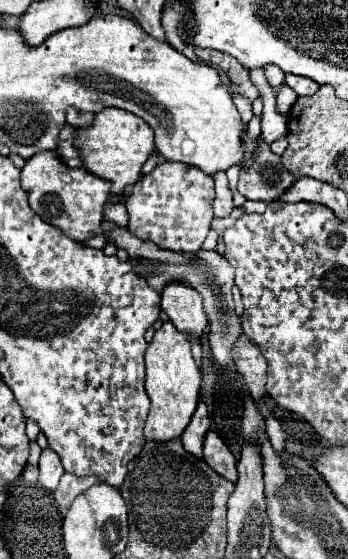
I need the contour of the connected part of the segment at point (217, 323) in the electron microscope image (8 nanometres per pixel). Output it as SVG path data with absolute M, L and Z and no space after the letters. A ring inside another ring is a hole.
M111 230L107 234L107 242L117 244L117 248L127 250L129 262L133 264L135 272L145 278L145 282L155 290L161 292L169 280L185 280L193 290L201 294L205 300L205 314L209 318L209 346L213 352L215 362L219 368L227 368L231 372L237 372L235 358L233 358L233 348L237 338L241 336L241 318L235 314L233 298L231 298L231 286L233 286L233 266L217 252L207 252L207 250L197 250L197 252L171 252L155 246L153 242L143 242L135 238L129 230Z

